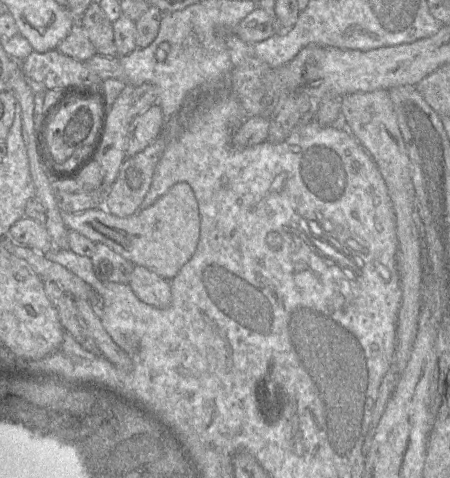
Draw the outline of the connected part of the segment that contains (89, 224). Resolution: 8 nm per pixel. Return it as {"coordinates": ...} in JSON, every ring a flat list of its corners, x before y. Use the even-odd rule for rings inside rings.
{"coordinates":[[185,182,174,184,150,207,125,218,112,215,104,207,74,213,61,211,61,216,68,230,107,245,134,265,146,267,170,281,194,254,200,233,198,203]]}

